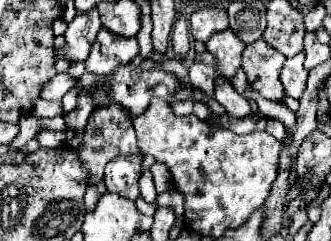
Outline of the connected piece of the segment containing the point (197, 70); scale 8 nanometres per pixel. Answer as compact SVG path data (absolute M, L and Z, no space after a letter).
M192 62L190 64L190 84L198 88L200 92L208 94L210 98L214 96L214 68L206 66L202 62Z

